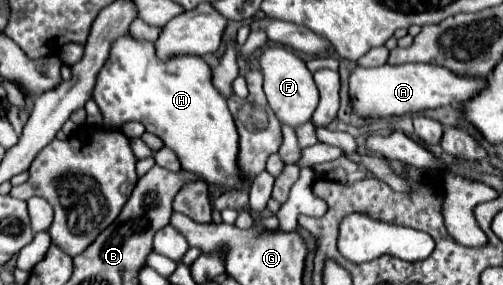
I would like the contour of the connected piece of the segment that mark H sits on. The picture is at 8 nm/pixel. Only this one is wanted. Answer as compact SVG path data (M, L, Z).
M122 36L112 44L92 96L102 110L104 128L118 130L124 122L138 120L176 152L182 170L226 192L244 188L246 178L238 166L240 136L226 100L212 86L210 66L202 58L176 56L174 60L160 62L156 60L152 42Z

